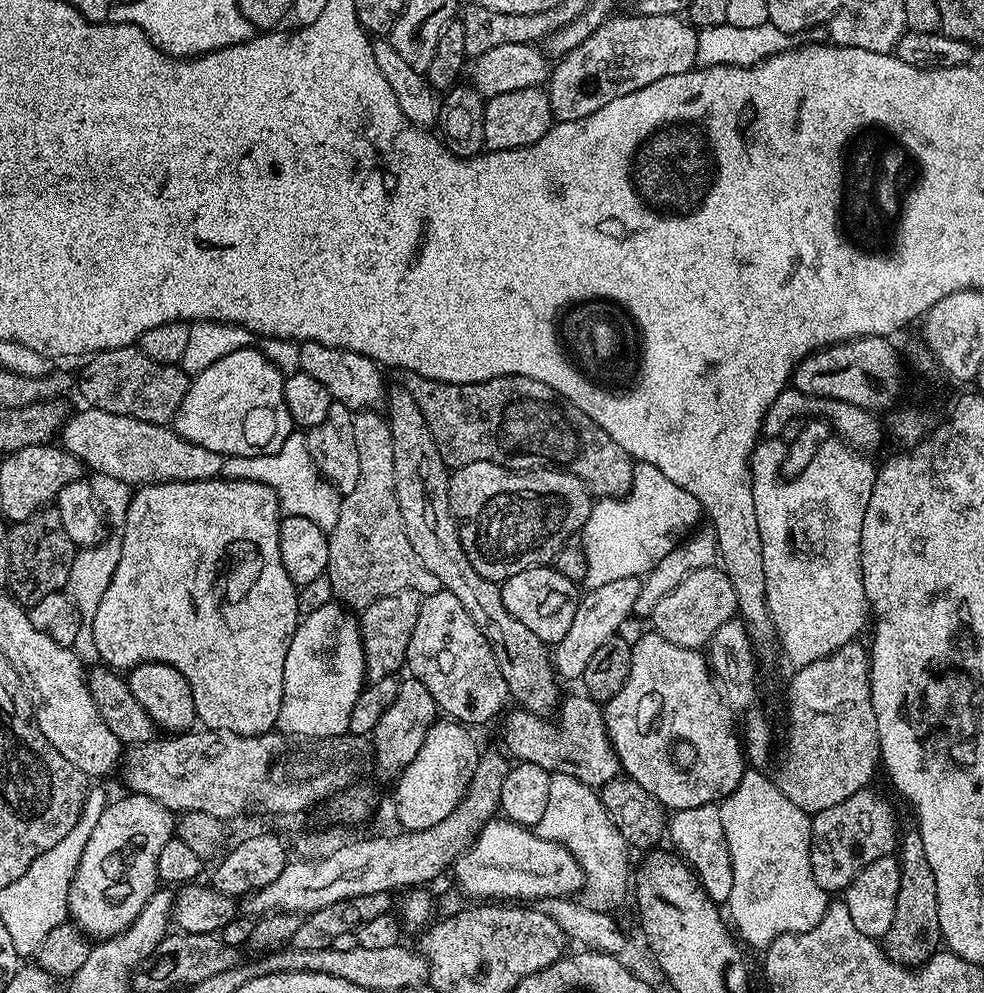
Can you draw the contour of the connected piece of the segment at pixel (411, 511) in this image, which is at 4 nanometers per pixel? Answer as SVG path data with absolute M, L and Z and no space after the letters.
M400 386L387 393L387 404L386 419L394 446L394 486L398 506L402 510L402 526L406 530L406 538L410 538L410 546L414 546L414 554L418 554L418 558L422 558L422 566L438 578L441 589L454 594L454 598L466 606L466 614L470 614L478 630L482 630L492 647L498 670L502 670L502 678L506 678L509 697L517 700L523 711L551 717L561 703L562 684L549 645L544 644L542 638L533 634L524 623L518 622L510 610L506 610L500 584L482 578L482 574L470 566L470 558L466 558L466 550L462 548L460 530L448 501L450 472L430 434L430 426L426 426L426 418L422 418L422 410L418 410L418 402L414 402L407 387Z

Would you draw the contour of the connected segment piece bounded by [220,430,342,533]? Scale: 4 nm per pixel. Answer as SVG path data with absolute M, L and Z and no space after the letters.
M294 430L282 442L282 450L265 456L229 456L225 459L220 476L226 480L249 480L270 486L280 503L284 516L310 518L314 526L329 533L338 526L341 493L330 481L324 479L316 468L314 458L308 449L308 437L303 431Z

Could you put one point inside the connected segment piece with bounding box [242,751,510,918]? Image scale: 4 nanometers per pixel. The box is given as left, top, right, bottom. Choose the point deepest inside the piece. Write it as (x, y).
(382, 863)

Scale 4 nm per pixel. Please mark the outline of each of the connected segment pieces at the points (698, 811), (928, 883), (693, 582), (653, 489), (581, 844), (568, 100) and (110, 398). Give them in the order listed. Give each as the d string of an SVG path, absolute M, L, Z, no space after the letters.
M716 804L694 806L690 810L673 811L666 824L666 832L672 835L671 847L681 860L696 873L696 879L717 906L727 905L734 879L730 850L727 849L726 831L722 828L722 814Z
M919 831L903 833L898 844L900 885L894 906L894 922L882 938L884 953L896 964L919 966L926 963L941 947L942 937L938 926L938 886L934 886L934 870L926 862Z
M723 567L696 569L682 578L670 594L658 602L650 617L651 627L674 646L703 649L727 620L737 615L734 586Z
M640 462L633 467L627 494L619 498L600 498L593 503L590 518L586 518L582 529L588 588L606 586L606 582L615 582L617 578L644 578L680 544L676 536L668 536L668 528L672 528L668 500L672 500L672 496L684 496L684 488L676 492L674 482L666 478L662 470Z
M555 773L550 782L550 802L546 802L546 814L542 814L542 822L534 825L534 830L542 838L566 846L566 850L570 850L570 854L574 854L574 858L582 866L584 871L582 904L585 907L611 913L627 896L629 899L630 845L624 841L622 834L614 826L597 789L578 782L578 778L570 778L570 774Z
M676 14L666 16L613 15L582 46L559 57L546 84L548 101L557 121L577 120L602 110L614 98L622 98L662 78L681 76L697 67L697 29Z
M136 346L98 352L88 362L80 372L80 392L84 395L85 405L151 424L168 426L175 421L190 383L179 364L154 362L154 358L146 358Z

